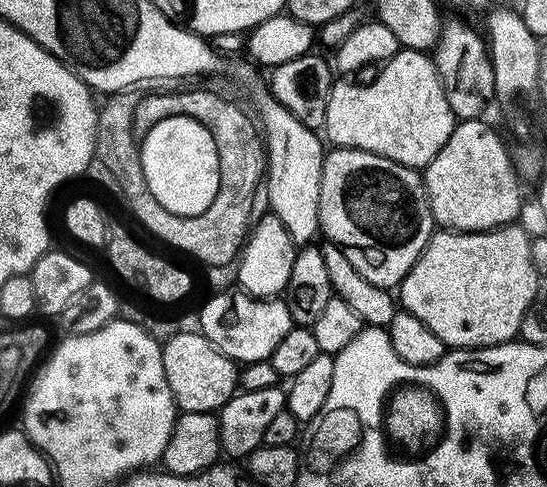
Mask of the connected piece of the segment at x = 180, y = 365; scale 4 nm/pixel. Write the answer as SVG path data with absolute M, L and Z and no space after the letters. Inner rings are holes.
M181 330L176 336L164 341L163 370L167 370L171 394L182 413L217 414L239 391L239 368L218 348L211 346L206 336L193 332Z

